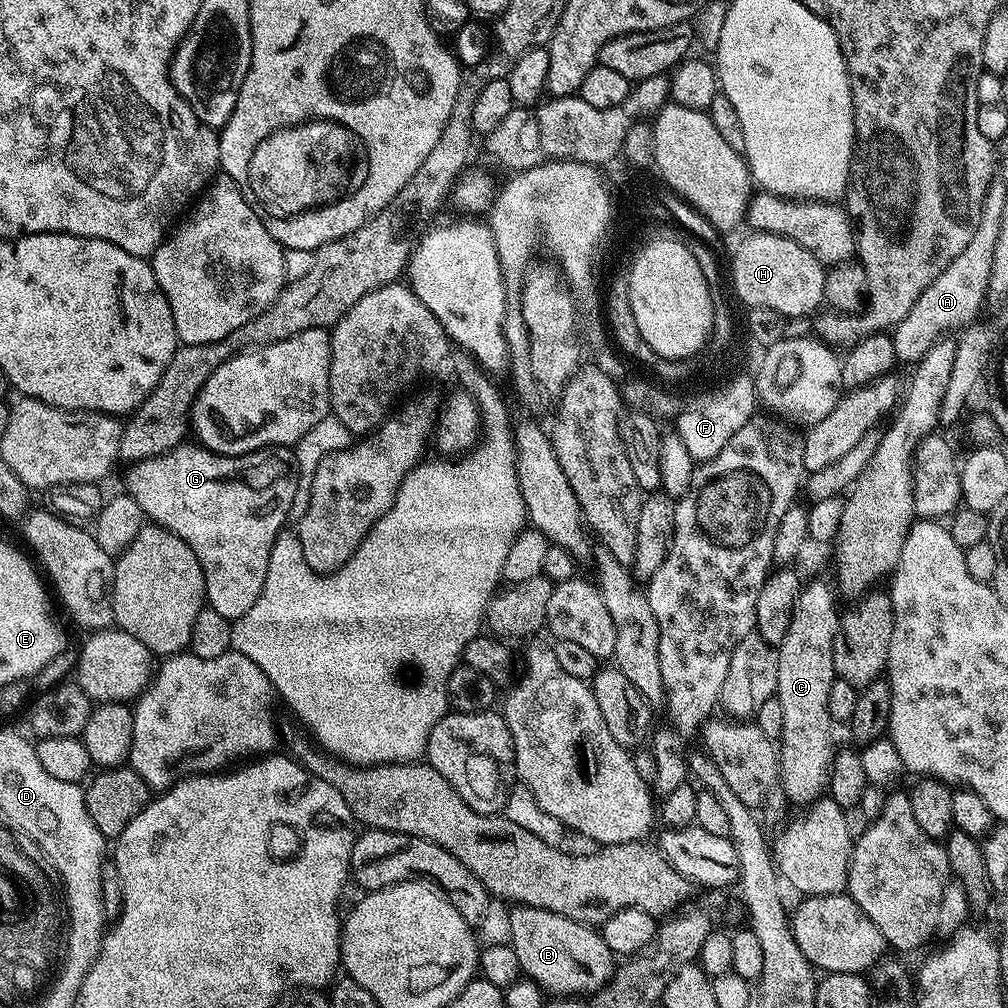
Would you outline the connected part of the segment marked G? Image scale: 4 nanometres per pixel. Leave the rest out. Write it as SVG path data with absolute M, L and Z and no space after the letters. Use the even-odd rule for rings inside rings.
M185 442L178 448L167 452L165 456L155 456L149 460L138 460L131 465L128 472L127 495L132 496L142 506L145 517L153 524L160 524L163 528L169 528L198 558L198 562L204 567L204 595L206 597L207 607L218 610L222 618L227 620L237 620L258 602L258 594L262 594L262 582L266 582L266 565L270 563L270 550L274 550L274 538L278 538L280 532L285 531L288 515L292 512L292 503L296 500L296 480L298 473L296 471L296 454L291 447L287 448L260 448L257 452L247 452L241 456L217 456L214 452L209 452L204 448L196 450L190 442Z

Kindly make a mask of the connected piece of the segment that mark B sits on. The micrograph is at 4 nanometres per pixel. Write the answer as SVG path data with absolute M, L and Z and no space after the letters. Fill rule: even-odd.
M525 904L515 905L509 911L510 934L507 943L512 945L514 954L518 954L518 966L525 977L539 984L545 993L562 996L580 996L597 992L614 971L614 954L606 946L603 935L595 927L579 924L576 920L550 910L538 910Z

